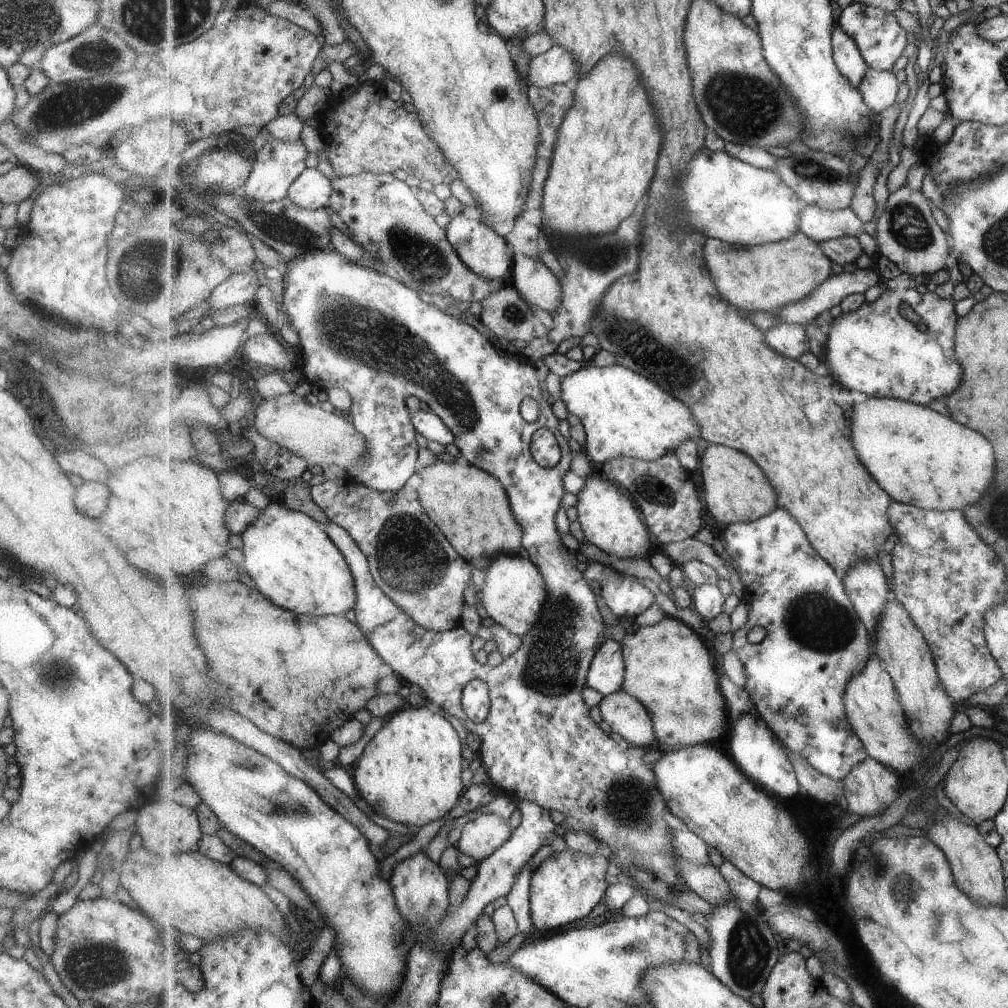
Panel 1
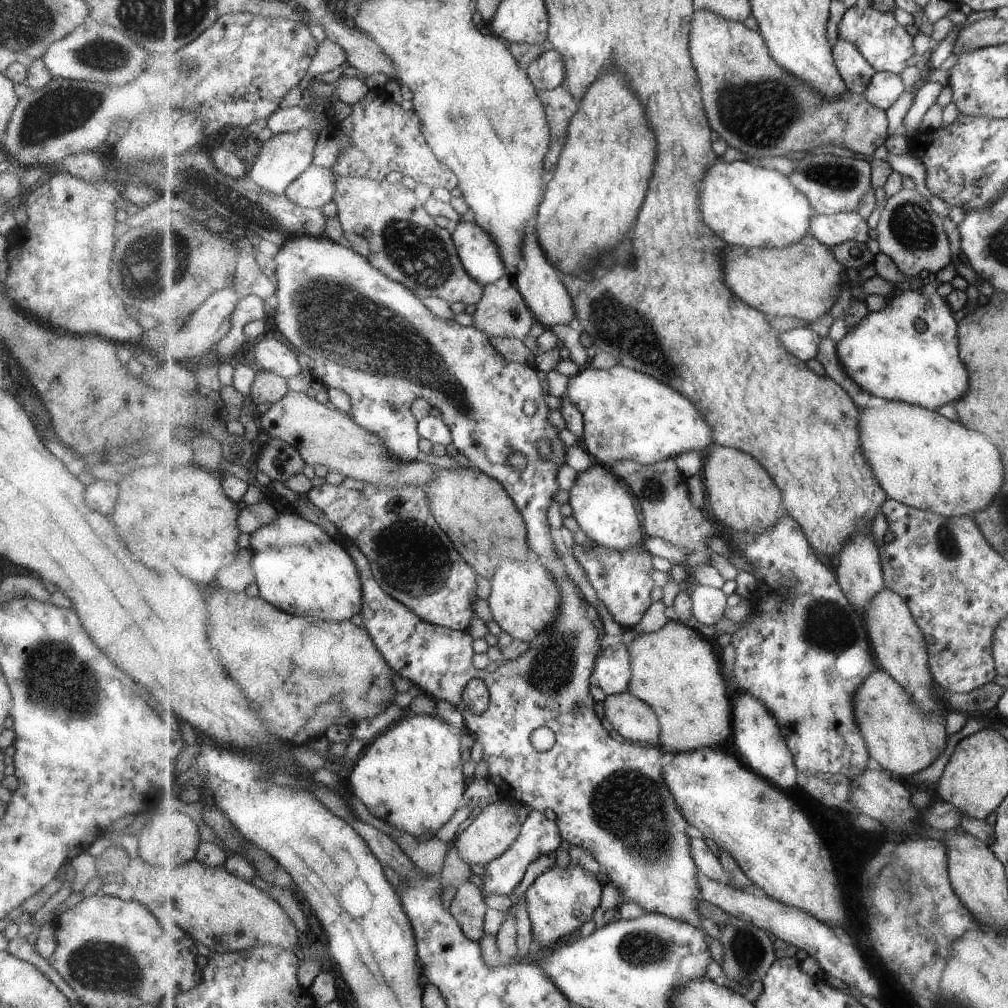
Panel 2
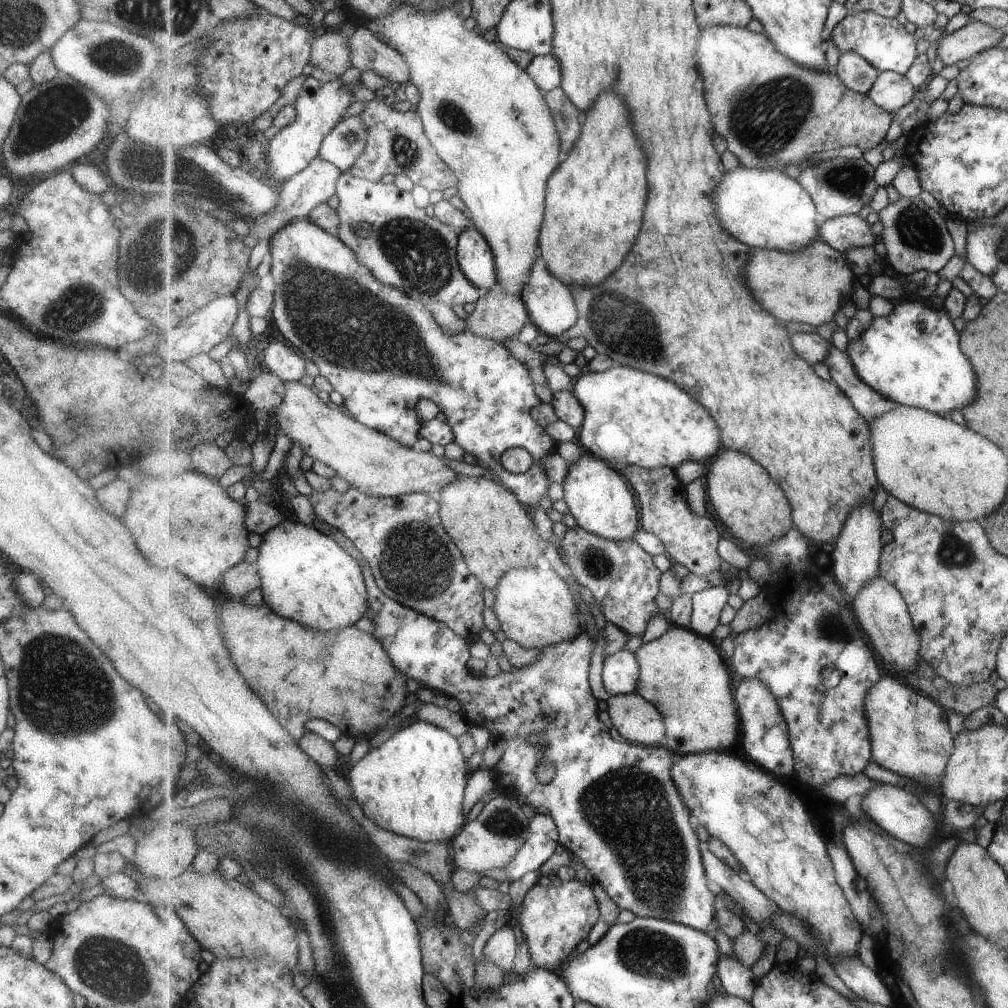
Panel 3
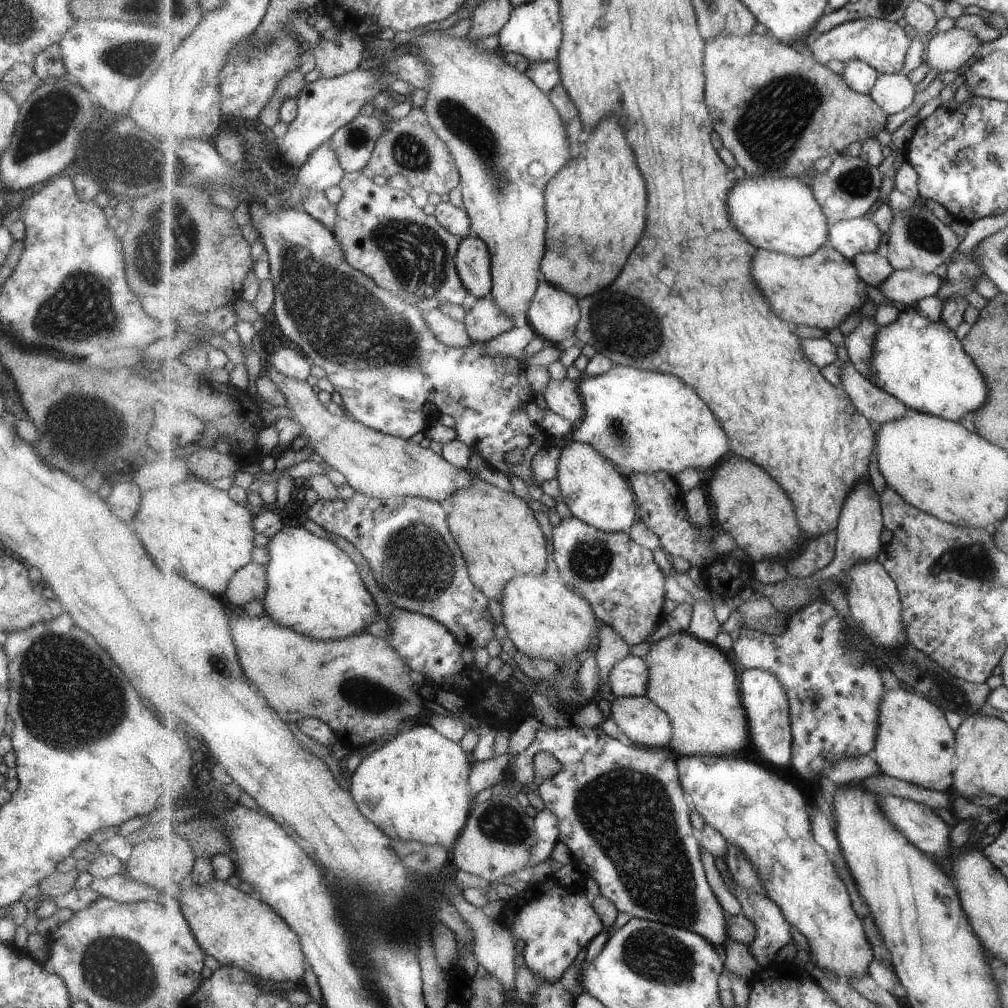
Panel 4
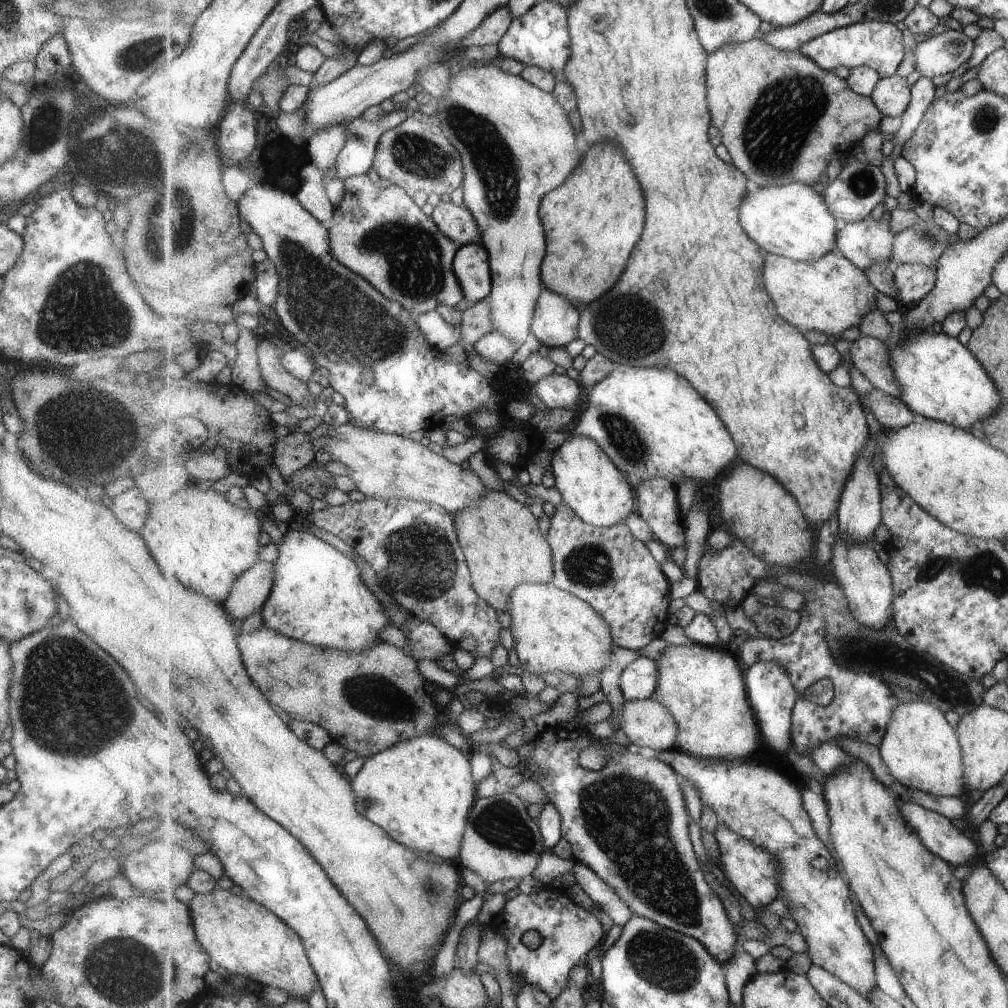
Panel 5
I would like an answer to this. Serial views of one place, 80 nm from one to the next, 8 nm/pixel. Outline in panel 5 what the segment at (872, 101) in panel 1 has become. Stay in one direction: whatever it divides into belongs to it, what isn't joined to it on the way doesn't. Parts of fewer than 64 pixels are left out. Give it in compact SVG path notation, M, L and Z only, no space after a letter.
M897 75L882 78L875 86L872 99L885 117L901 117L909 108L912 85Z

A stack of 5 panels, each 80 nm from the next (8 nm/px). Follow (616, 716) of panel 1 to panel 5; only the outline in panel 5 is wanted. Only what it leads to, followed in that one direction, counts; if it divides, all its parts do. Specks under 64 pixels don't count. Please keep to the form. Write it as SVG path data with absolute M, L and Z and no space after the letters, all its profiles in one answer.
M626 701L621 710L619 725L636 746L648 746L658 752L677 749L680 728L676 717L660 701Z

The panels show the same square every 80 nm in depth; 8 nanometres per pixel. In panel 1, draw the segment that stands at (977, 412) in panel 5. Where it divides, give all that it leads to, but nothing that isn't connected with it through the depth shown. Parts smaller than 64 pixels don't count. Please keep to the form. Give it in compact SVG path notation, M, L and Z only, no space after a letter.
M910 284L903 285L894 290L887 289L873 302L865 301L859 310L851 314L842 313L840 317L833 320L829 326L828 341L826 344L826 360L823 362L821 371L833 376L838 383L841 383L849 390L864 392L868 397L887 397L888 399L901 399L918 405L929 406L933 400L939 400L951 392L955 392L963 382L963 368L955 360L955 332L960 319L955 314L953 298L943 299L933 293L919 293Z

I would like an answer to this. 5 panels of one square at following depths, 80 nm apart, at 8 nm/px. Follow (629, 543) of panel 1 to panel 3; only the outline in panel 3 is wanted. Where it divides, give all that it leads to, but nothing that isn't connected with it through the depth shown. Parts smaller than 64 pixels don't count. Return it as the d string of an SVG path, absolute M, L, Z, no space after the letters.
M585 450L572 465L567 464L564 478L564 502L570 513L584 529L606 539L632 539L640 530L640 508L636 493L622 472L617 471L601 457Z

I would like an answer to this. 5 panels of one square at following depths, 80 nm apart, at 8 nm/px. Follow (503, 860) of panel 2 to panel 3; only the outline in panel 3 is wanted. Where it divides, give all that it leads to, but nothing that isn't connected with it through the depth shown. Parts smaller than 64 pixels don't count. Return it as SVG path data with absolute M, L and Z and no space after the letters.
M539 813L530 822L530 838L504 869L511 882L525 876L531 870L541 868L559 846L560 834L555 819Z

